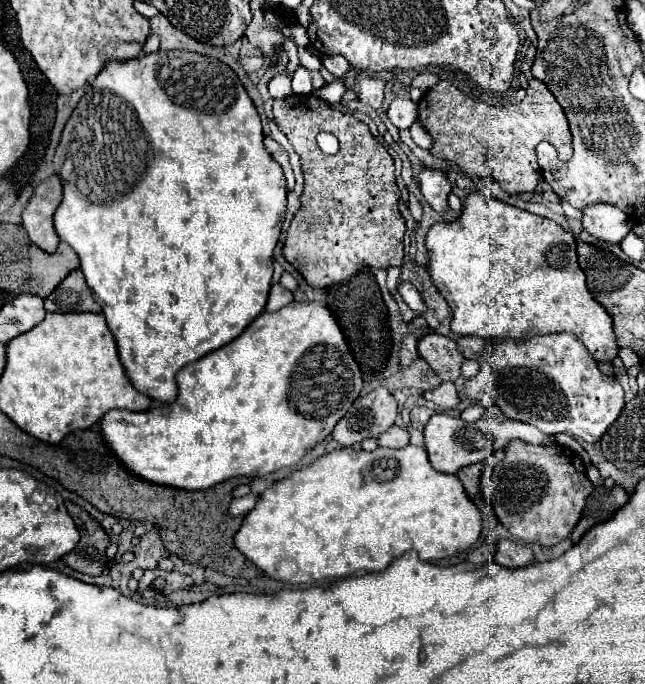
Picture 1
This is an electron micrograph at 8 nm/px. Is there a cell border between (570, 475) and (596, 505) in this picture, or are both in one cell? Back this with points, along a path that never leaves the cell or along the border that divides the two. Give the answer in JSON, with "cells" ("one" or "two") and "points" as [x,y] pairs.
{"cells":"two","points":[[569,538],[576,525],[580,522],[586,501],[593,493],[595,485]]}

